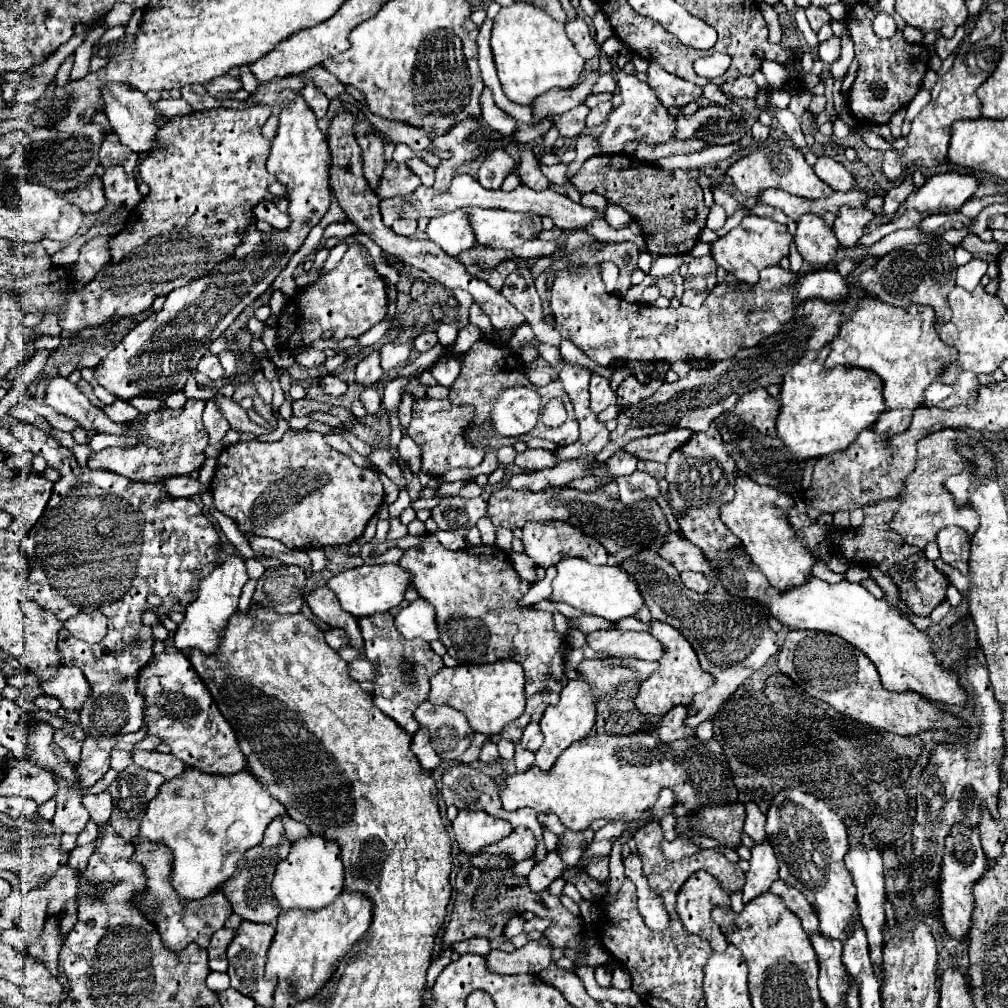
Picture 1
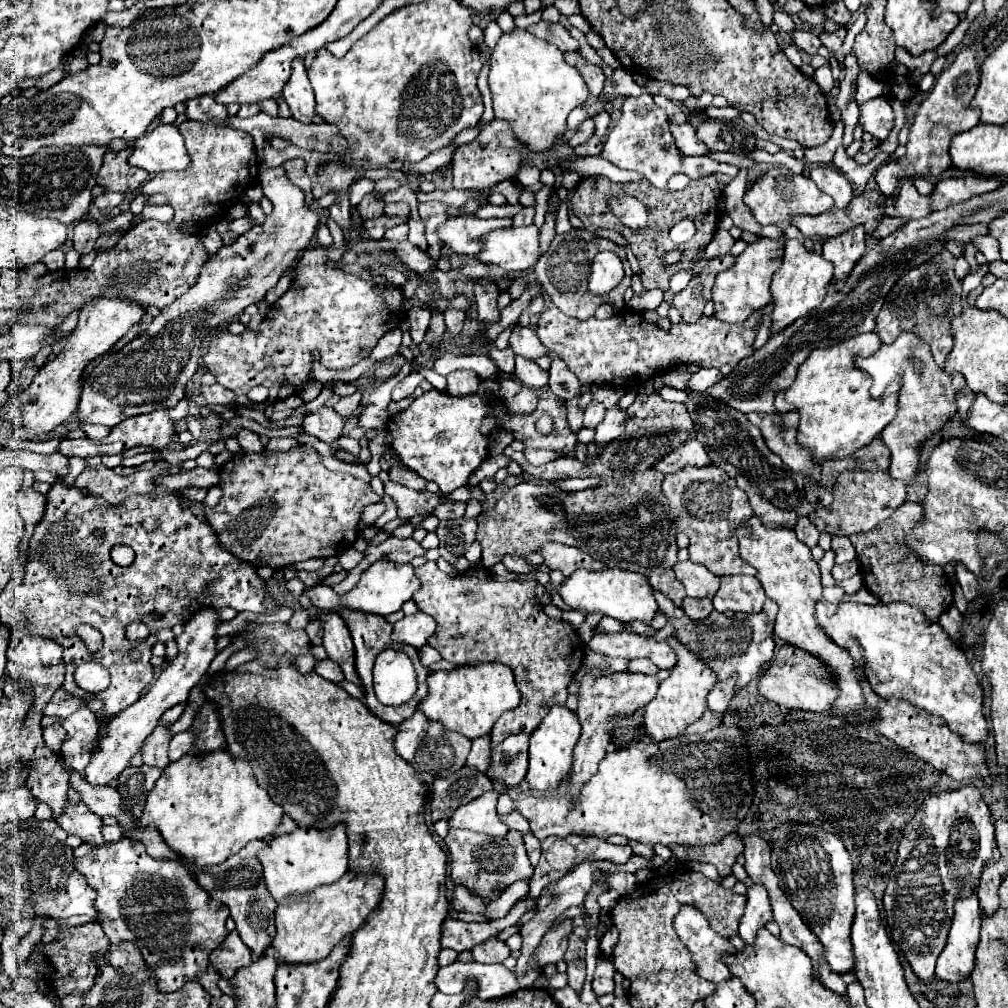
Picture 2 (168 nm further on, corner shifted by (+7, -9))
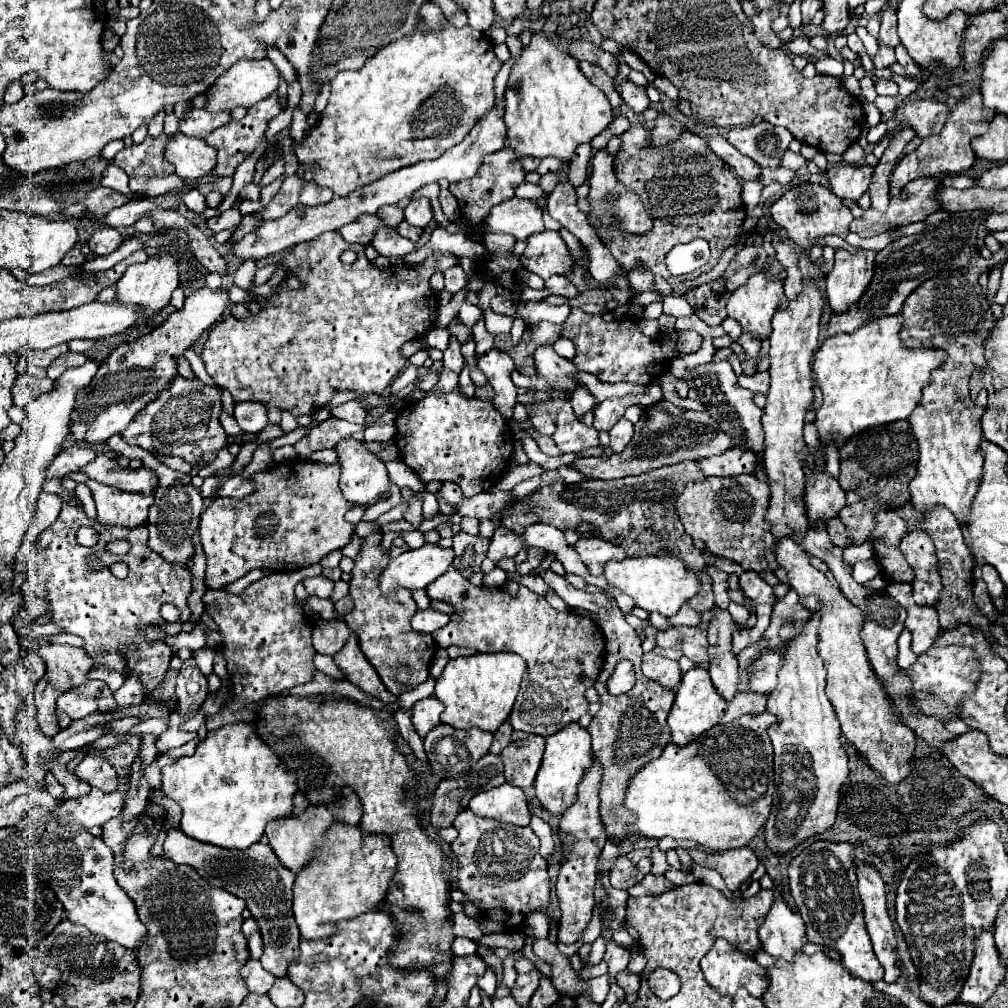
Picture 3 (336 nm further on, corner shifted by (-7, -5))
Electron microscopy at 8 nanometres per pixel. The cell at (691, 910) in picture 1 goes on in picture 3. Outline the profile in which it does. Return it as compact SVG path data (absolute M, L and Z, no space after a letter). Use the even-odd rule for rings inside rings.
M717 940L717 948L711 948L703 960L701 960L701 970L705 974L705 980L721 994L721 996L729 996L733 998L739 986L745 986L747 992L755 998L763 998L763 994L769 988L769 980L767 980L767 972L765 968L761 968L753 958L737 952L733 946L729 946L727 940Z

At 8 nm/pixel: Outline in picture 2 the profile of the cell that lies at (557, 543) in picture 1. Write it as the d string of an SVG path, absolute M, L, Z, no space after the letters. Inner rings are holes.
M545 542L539 548L539 554L543 556L543 564L549 570L559 570L565 576L569 576L571 572L585 568L585 570L601 570L603 564L599 560L593 560L589 554L585 554L579 548L571 548L565 544L557 544L557 542Z

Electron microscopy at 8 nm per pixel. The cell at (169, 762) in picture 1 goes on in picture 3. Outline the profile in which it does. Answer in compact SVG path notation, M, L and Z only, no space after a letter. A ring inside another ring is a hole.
M189 658L187 662L183 662L177 676L177 702L179 702L177 712L181 714L183 722L197 714L205 698L207 698L207 676L203 676L195 660Z

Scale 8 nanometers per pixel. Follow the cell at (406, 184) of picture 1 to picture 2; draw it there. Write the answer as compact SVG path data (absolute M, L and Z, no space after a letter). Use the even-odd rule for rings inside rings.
M405 202L385 204L385 214L387 216L407 216L409 214L409 204L405 204Z

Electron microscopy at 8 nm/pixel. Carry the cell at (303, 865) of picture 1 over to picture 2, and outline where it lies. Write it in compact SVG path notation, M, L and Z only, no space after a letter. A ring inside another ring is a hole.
M337 824L329 832L315 828L295 828L291 834L281 834L269 840L269 848L257 852L263 864L265 886L269 894L281 904L285 898L303 898L315 888L337 882L347 872L347 836L345 826Z

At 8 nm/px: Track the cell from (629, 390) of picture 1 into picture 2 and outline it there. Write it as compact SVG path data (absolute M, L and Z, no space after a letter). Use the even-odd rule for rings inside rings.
M615 404L613 408L607 410L605 414L605 420L595 428L595 442L601 446L601 444L607 444L615 438L619 438L619 434L625 430L625 420L627 420L627 412L619 408L619 404Z

